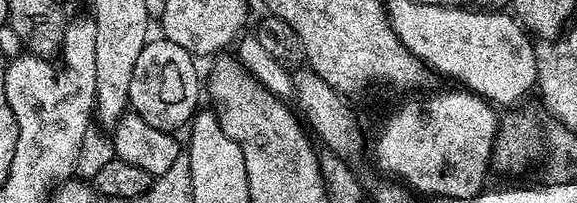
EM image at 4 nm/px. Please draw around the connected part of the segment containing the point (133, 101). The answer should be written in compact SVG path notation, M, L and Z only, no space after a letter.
M162 37L152 38L141 49L133 77L129 81L127 102L134 114L141 116L153 129L178 132L178 127L190 124L201 95L201 75L195 72L196 60L179 45Z

